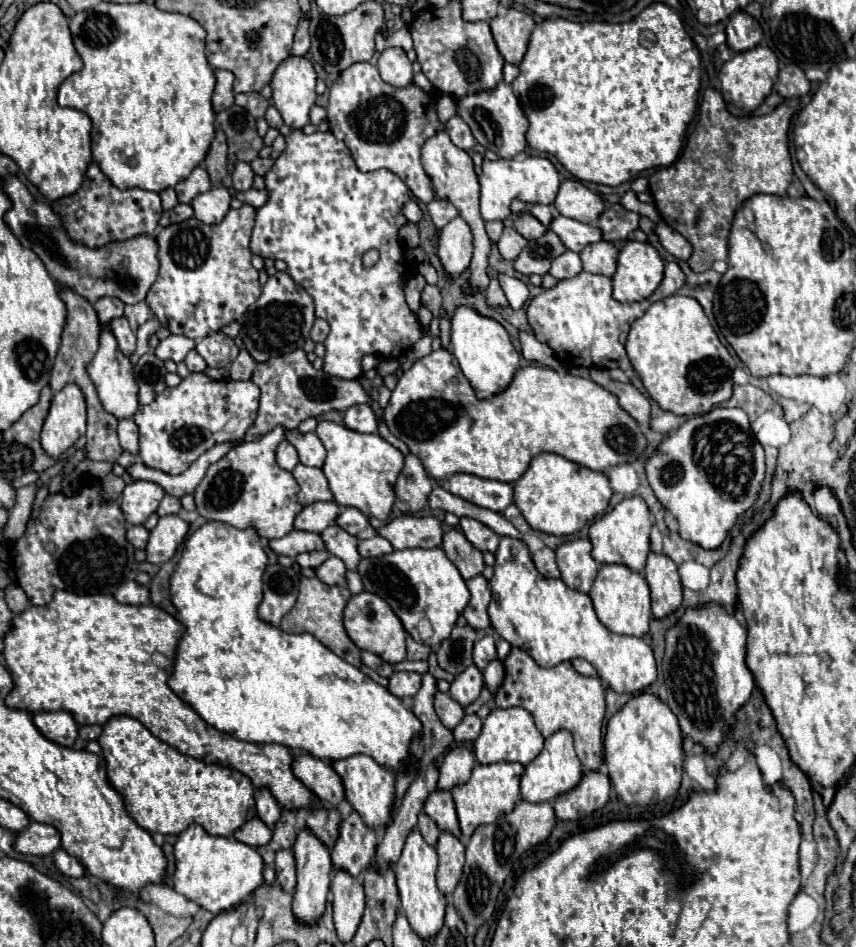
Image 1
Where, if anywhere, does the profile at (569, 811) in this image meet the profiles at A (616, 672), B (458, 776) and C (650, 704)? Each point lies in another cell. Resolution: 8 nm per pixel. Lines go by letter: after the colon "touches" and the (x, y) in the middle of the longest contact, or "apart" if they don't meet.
A: apart
B: apart
C: touches (610, 781)

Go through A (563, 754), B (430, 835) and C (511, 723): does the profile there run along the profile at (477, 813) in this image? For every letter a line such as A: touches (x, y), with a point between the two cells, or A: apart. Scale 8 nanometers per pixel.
A: touches (519, 782)
B: apart
C: touches (501, 761)

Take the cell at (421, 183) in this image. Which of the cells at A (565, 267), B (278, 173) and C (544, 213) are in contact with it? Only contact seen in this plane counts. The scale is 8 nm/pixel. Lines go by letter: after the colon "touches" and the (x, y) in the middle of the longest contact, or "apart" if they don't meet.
A: apart
B: touches (373, 170)
C: apart

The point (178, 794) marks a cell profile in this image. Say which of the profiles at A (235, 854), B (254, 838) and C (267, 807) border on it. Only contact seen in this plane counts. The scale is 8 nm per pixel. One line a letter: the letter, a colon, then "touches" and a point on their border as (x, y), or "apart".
A: touches (205, 830)
B: touches (242, 825)
C: touches (254, 801)

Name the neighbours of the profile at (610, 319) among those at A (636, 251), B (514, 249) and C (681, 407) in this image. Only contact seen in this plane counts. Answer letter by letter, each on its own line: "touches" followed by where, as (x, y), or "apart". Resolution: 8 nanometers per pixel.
A: touches (617, 299)
B: apart
C: touches (626, 339)

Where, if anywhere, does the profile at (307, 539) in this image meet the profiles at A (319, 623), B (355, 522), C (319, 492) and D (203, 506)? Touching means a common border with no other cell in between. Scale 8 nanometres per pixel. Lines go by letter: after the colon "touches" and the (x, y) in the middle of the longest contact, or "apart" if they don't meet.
A: apart
B: apart
C: apart
D: touches (281, 537)

